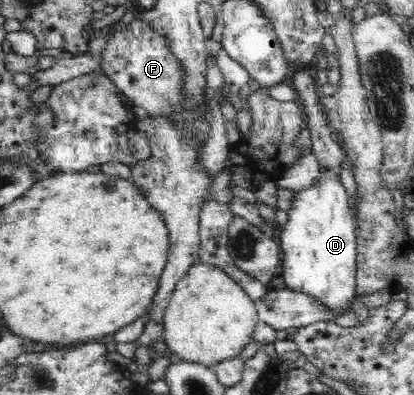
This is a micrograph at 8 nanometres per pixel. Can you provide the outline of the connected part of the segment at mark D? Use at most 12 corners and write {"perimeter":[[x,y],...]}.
{"perimeter":[[339,174],[294,191],[277,234],[286,288],[330,310],[356,293]]}

